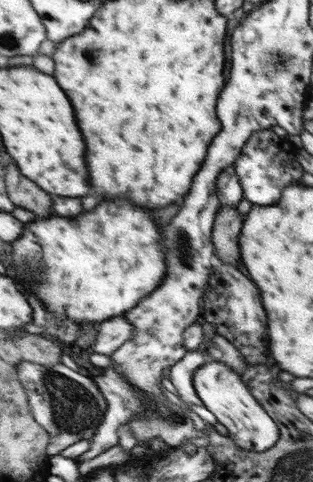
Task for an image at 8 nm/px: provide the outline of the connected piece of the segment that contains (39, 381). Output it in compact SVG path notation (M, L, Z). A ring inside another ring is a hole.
M22 361L18 376L27 390L35 419L49 432L47 449L50 456L62 454L80 440L92 440L109 407L93 376L85 371L76 372L62 363L41 365L32 361Z

